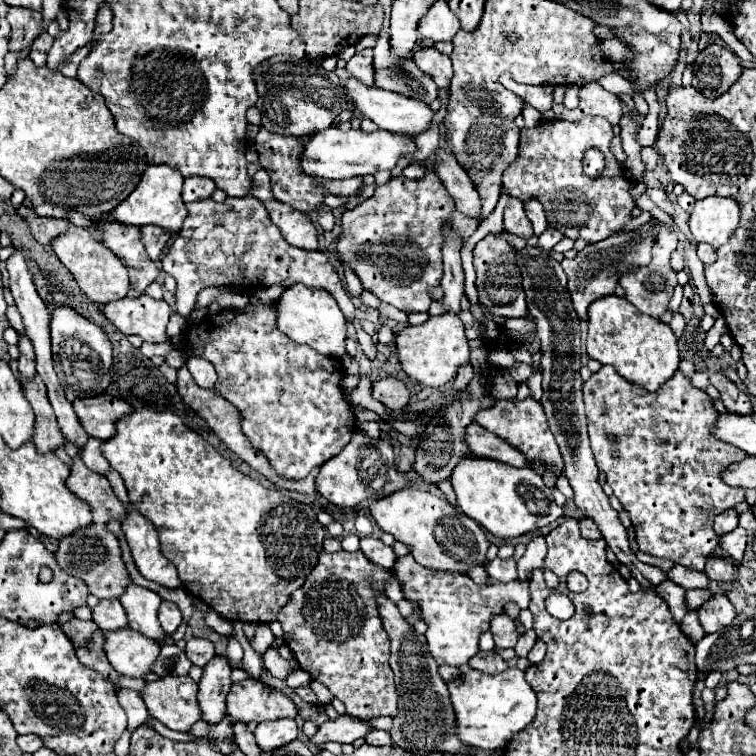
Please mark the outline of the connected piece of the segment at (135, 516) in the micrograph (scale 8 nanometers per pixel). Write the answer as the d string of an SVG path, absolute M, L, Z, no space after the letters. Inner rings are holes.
M130 504L130 512L126 512L122 520L122 532L130 546L134 564L146 580L152 580L170 590L180 588L178 570L160 554L160 542L154 526L146 522L138 510L134 510L134 504Z

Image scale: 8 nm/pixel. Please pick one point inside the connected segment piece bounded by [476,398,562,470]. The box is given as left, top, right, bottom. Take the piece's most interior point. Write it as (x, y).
(523, 424)

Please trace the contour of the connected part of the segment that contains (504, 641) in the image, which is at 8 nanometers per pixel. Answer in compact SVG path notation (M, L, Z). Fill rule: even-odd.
M496 614L490 620L490 632L494 634L494 642L500 648L514 648L518 642L518 630L514 620L508 614Z

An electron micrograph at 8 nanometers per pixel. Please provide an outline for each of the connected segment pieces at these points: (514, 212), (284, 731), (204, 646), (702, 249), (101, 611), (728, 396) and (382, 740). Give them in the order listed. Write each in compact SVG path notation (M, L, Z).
M510 198L508 206L504 208L504 230L510 234L516 234L524 240L534 236L534 230L530 226L530 220L526 218L524 204L518 198Z
M274 720L274 722L262 722L254 730L256 744L260 746L262 752L276 750L280 746L286 746L288 742L296 740L298 728L294 720Z
M192 638L186 642L186 656L194 666L204 668L214 658L214 644L204 638Z
M698 244L698 250L696 252L698 252L700 260L704 262L704 266L716 262L716 250L710 244Z
M114 598L114 600L100 600L98 606L92 608L92 620L104 632L128 626L126 614L124 614L122 604L120 604L118 598Z
M720 372L712 374L710 384L716 386L716 390L720 392L720 400L724 402L728 412L732 412L732 414L750 414L752 412L750 398L736 384L732 384L724 374L720 374Z
M370 730L370 732L364 736L364 740L366 740L368 744L374 744L374 746L386 746L386 744L392 744L388 732L384 732L384 730Z

